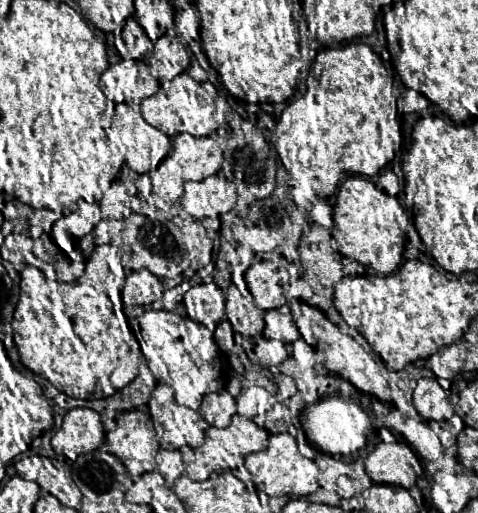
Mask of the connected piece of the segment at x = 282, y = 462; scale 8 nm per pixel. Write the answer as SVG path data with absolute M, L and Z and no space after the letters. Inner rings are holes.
M276 433L270 435L270 447L266 451L250 453L244 459L244 465L250 475L252 483L258 491L264 491L268 497L284 497L284 495L310 495L318 491L318 465L302 457L296 447L296 439L288 433Z

